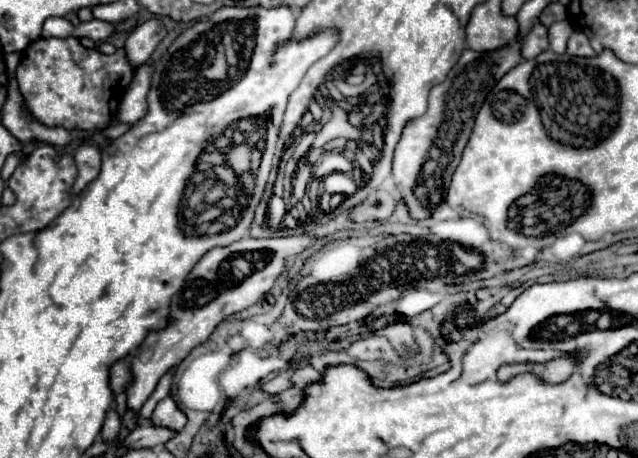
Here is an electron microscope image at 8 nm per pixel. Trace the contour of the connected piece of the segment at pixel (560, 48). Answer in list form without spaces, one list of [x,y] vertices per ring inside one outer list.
[[[552,25],[548,29],[548,39],[550,39],[550,49],[558,55],[566,53],[566,43],[568,43],[568,37],[572,35],[574,27],[556,27]]]

